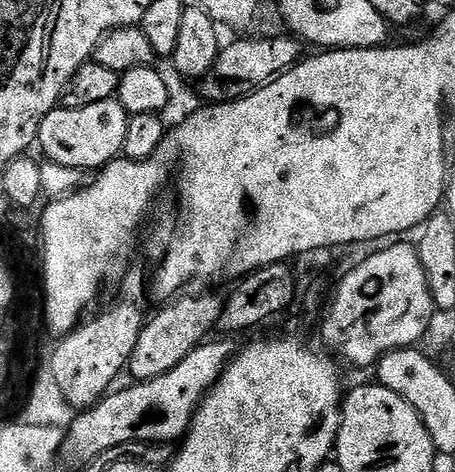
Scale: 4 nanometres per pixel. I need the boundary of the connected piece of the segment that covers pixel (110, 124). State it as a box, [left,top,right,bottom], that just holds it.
[38,97,128,173]

